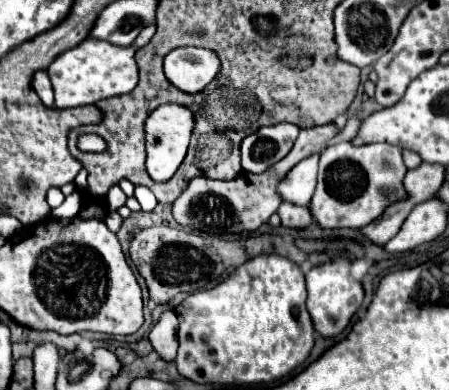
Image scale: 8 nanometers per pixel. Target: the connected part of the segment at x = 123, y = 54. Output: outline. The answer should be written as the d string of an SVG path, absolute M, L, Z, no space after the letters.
M147 25L135 43L131 47L117 47L99 39L85 39L81 45L61 53L47 69L53 89L55 89L55 107L65 109L65 107L79 107L79 105L91 105L115 95L129 93L137 87L137 61L135 61L135 51L151 41L155 35L157 25Z

